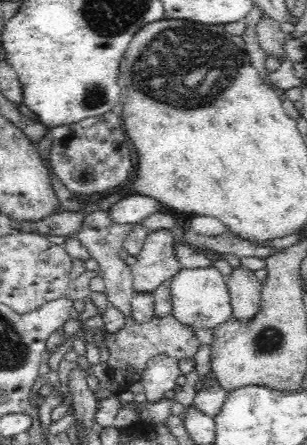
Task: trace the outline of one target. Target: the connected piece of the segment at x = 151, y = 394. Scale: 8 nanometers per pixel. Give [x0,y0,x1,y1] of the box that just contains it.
[141,354,180,404]

